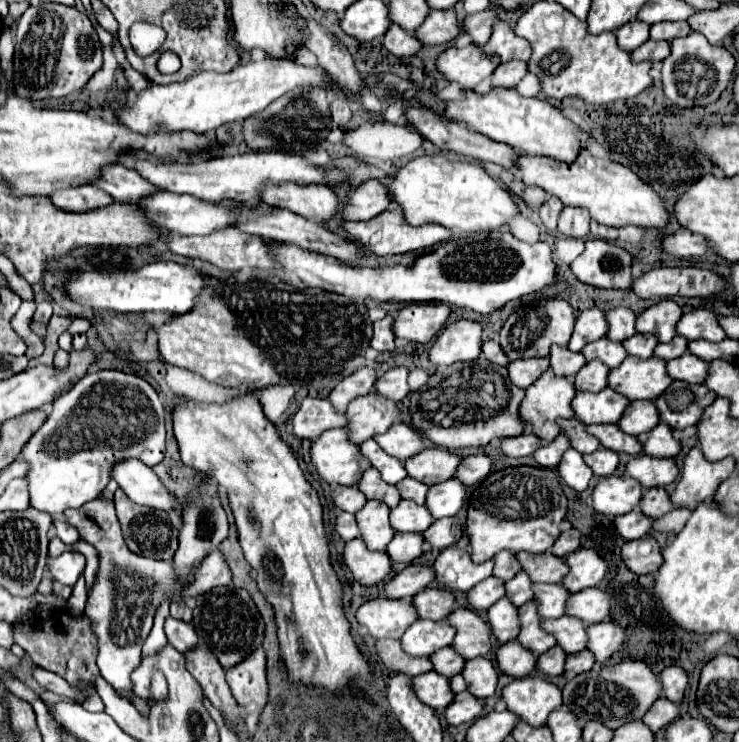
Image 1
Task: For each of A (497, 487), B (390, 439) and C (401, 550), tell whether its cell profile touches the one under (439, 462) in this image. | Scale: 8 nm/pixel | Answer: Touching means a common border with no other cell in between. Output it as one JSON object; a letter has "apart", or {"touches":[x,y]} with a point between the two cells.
{"A":"apart","B":{"touches":[415,455]},"C":"apart"}

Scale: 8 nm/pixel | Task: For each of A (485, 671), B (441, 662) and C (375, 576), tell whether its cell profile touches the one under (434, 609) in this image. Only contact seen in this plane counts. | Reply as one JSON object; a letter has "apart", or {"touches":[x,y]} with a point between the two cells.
{"A":"apart","B":"apart","C":"apart"}

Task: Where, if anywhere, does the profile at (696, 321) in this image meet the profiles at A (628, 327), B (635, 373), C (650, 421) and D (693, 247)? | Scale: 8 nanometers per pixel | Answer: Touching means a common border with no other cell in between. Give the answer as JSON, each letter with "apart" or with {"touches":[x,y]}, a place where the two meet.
{"A":"apart","B":"apart","C":"apart","D":"apart"}

